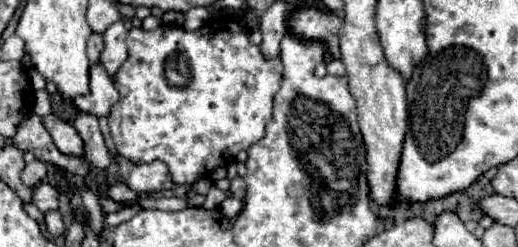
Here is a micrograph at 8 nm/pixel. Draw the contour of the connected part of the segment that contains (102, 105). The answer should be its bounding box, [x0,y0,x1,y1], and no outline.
[73,62,119,118]

